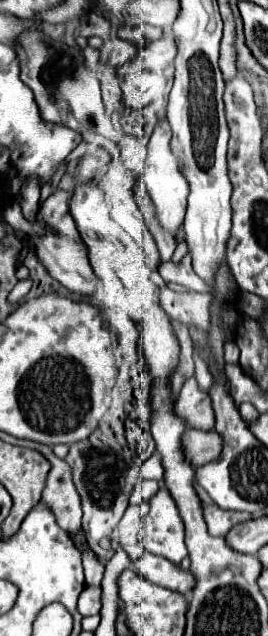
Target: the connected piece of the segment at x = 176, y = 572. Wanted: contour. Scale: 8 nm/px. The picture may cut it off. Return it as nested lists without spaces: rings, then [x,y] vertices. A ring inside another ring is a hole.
[[[143,552],[139,560],[139,572],[151,584],[157,584],[161,588],[169,588],[181,594],[189,594],[189,590],[193,590],[193,576],[189,570],[173,566],[173,562],[165,562],[165,558],[157,558],[155,554]]]

